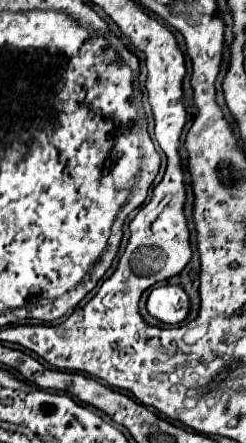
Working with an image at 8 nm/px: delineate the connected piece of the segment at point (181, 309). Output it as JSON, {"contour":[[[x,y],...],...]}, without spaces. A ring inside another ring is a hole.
{"contour":[[[160,286],[148,296],[146,308],[162,324],[180,324],[188,316],[190,300],[180,286]]]}

